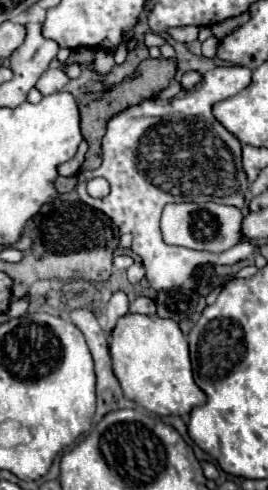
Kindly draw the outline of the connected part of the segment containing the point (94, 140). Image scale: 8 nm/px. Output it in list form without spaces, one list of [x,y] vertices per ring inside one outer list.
[[[157,58],[157,60],[145,60],[143,62],[145,66],[139,66],[139,76],[131,76],[131,78],[125,78],[121,84],[113,86],[111,90],[103,92],[97,100],[89,102],[89,104],[81,104],[79,106],[79,112],[81,112],[81,132],[83,132],[83,138],[87,140],[89,144],[89,150],[85,154],[85,162],[83,166],[99,166],[101,164],[101,138],[103,138],[103,132],[105,132],[105,124],[109,118],[113,118],[115,114],[123,112],[125,108],[129,106],[135,106],[147,98],[153,98],[157,96],[161,90],[165,90],[169,86],[169,82],[173,80],[175,76],[175,70],[177,70],[177,62],[171,58],[171,60],[165,60],[165,58]]]

